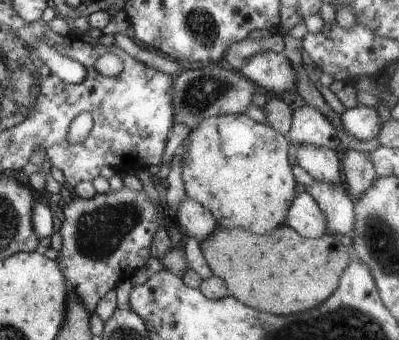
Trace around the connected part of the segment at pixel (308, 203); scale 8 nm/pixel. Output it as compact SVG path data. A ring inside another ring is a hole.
M307 191L294 197L286 223L304 238L318 238L329 234L321 206Z

